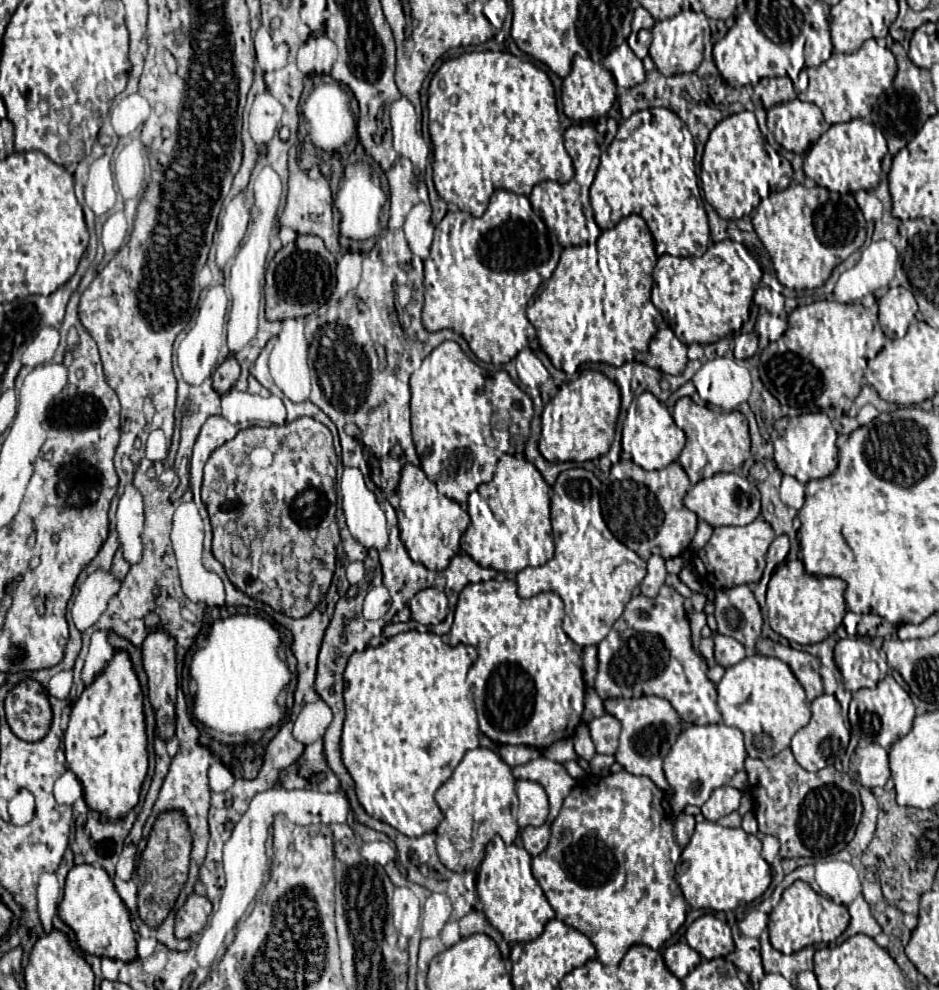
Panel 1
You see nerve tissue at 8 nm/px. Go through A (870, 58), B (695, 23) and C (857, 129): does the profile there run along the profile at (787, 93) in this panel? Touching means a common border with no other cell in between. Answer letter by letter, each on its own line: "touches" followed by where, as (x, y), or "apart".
A: touches (795, 90)
B: apart
C: apart

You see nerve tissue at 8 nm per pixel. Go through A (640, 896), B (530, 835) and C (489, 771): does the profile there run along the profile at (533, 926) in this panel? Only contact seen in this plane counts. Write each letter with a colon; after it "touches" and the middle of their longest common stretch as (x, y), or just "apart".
A: touches (541, 888)
B: touches (527, 851)
C: touches (487, 844)

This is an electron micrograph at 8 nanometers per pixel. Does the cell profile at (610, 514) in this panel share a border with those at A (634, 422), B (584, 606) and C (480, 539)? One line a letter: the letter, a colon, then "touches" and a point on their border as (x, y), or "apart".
A: touches (651, 469)
B: touches (622, 542)
C: apart

